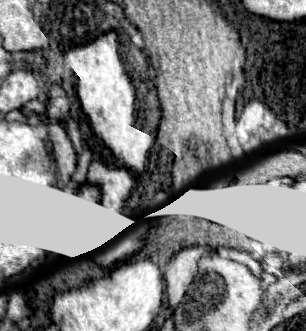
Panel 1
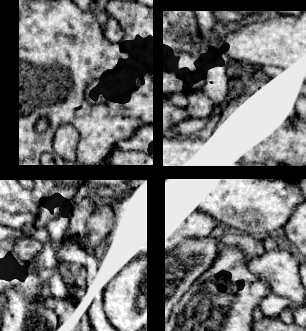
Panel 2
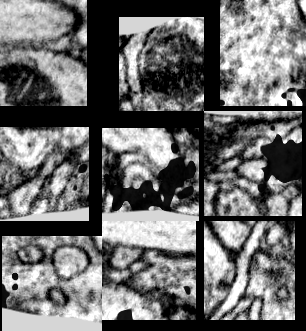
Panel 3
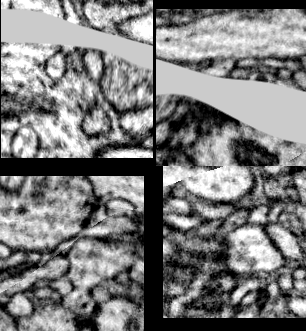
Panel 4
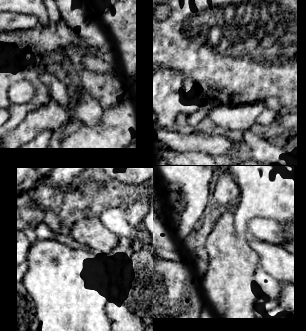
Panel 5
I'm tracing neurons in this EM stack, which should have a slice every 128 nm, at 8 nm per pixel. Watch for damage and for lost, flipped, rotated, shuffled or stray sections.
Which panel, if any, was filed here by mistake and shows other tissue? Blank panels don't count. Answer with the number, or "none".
1

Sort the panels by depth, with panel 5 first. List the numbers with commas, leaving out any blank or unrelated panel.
5, 2, 4, 3

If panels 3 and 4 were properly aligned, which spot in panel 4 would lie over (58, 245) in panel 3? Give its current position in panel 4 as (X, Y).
(44, 142)

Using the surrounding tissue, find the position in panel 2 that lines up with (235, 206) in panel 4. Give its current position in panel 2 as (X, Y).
(242, 222)

